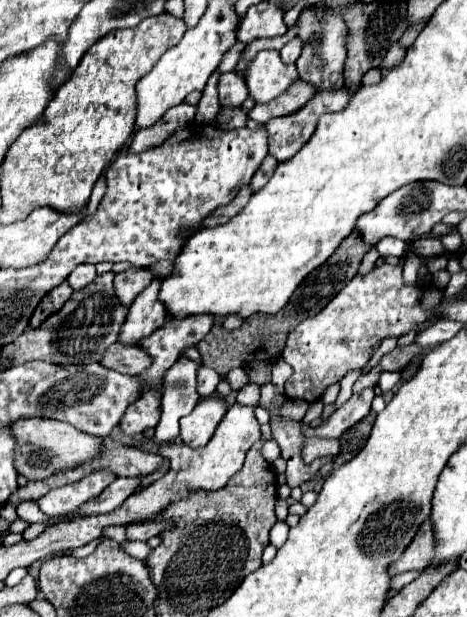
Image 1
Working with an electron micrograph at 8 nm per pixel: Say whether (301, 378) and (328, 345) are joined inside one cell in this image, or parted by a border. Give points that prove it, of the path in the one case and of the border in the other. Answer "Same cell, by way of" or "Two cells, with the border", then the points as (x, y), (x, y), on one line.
Same cell, by way of (322, 369)

